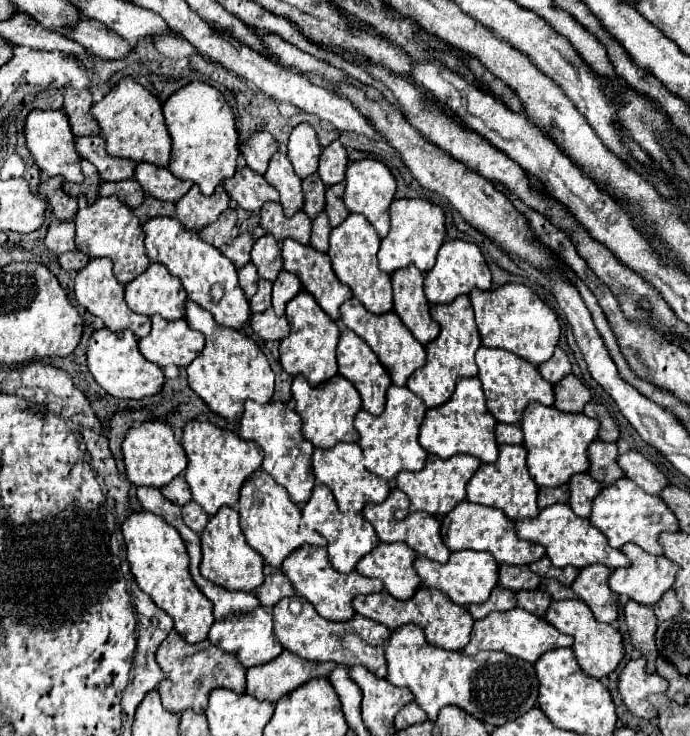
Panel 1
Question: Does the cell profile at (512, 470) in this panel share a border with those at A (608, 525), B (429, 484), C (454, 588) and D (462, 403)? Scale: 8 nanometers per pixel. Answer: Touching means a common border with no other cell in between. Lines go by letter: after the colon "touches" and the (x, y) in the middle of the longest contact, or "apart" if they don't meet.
A: apart
B: touches (469, 480)
C: apart
D: touches (495, 461)

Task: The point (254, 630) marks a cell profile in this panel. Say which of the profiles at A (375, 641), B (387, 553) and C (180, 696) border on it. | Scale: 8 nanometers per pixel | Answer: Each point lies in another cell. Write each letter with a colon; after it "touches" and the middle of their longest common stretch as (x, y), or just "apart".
A: touches (274, 632)
B: apart
C: touches (228, 652)

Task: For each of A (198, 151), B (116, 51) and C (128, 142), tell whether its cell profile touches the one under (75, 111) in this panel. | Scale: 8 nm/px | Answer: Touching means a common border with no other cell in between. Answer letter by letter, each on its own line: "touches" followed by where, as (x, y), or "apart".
A: apart
B: apart
C: touches (95, 119)

